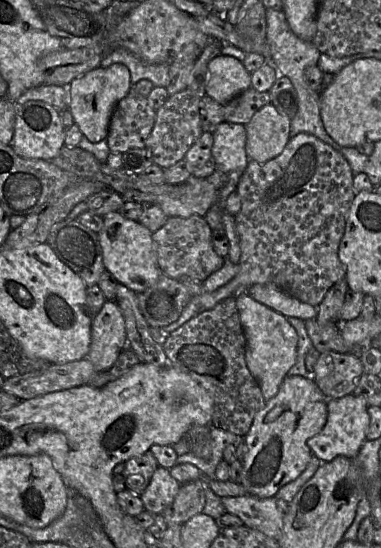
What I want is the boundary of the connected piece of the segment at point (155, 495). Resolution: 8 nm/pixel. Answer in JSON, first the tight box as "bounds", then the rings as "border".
{"bounds":[139,466,181,515],"border":[[[159,466],[139,497],[145,510],[153,515],[162,515],[162,512],[174,501],[180,487],[181,484],[171,476],[169,470]]]}

